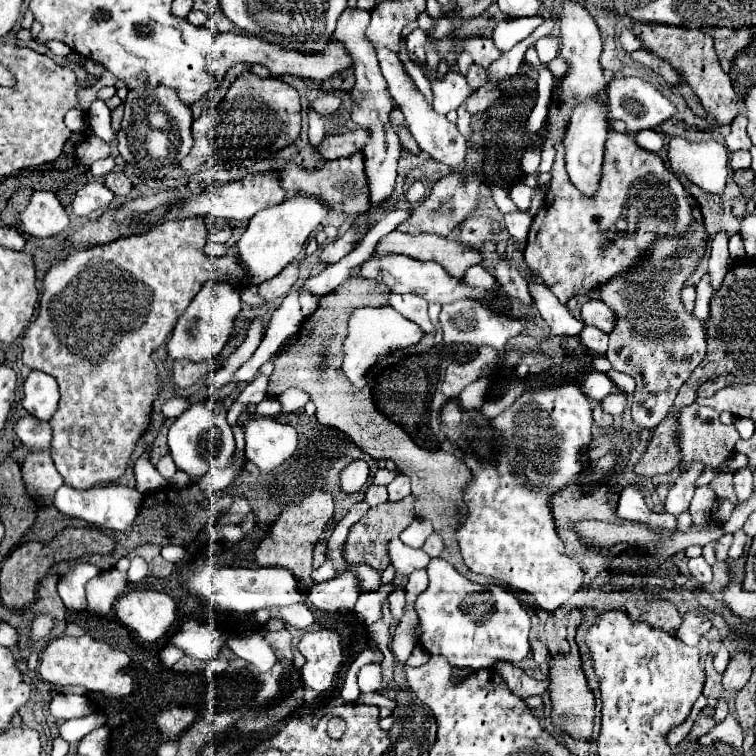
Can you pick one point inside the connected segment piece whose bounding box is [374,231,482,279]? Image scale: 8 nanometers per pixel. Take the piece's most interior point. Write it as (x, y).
(455, 257)

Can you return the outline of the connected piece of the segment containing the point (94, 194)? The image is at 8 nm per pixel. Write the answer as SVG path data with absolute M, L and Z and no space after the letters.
M94 181L94 183L86 183L74 197L72 203L72 211L80 217L88 217L92 215L96 209L106 209L112 203L112 191L108 191L108 187L104 187L102 183Z

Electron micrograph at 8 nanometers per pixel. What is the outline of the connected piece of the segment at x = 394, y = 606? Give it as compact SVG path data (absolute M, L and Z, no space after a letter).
M396 589L393 590L389 595L388 599L390 602L390 611L396 622L400 621L404 614L405 607L405 590Z

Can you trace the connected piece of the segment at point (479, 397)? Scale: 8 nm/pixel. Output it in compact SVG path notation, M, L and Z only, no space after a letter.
M484 375L484 377L480 377L474 385L472 385L472 389L468 389L468 393L462 393L458 399L460 399L460 405L464 407L464 409L478 409L478 407L482 407L482 403L484 403L484 395L486 395L486 389L490 387L490 377L488 375Z

